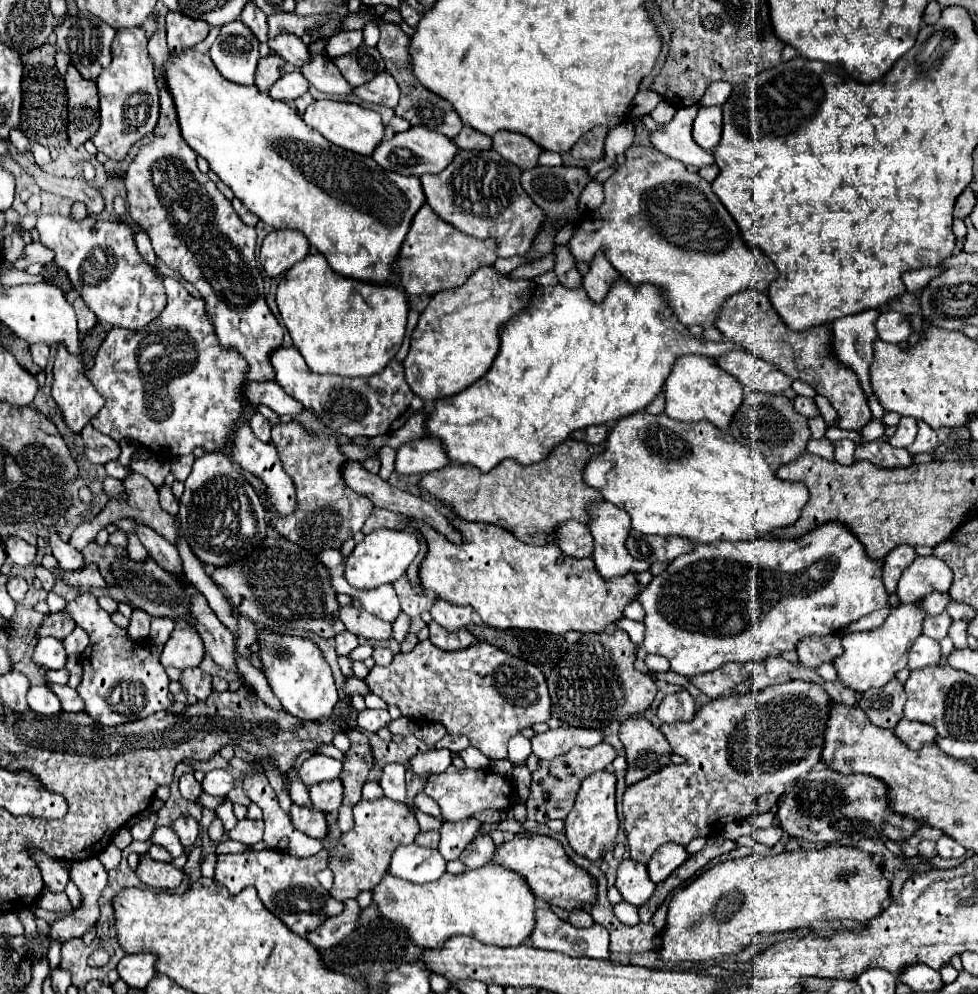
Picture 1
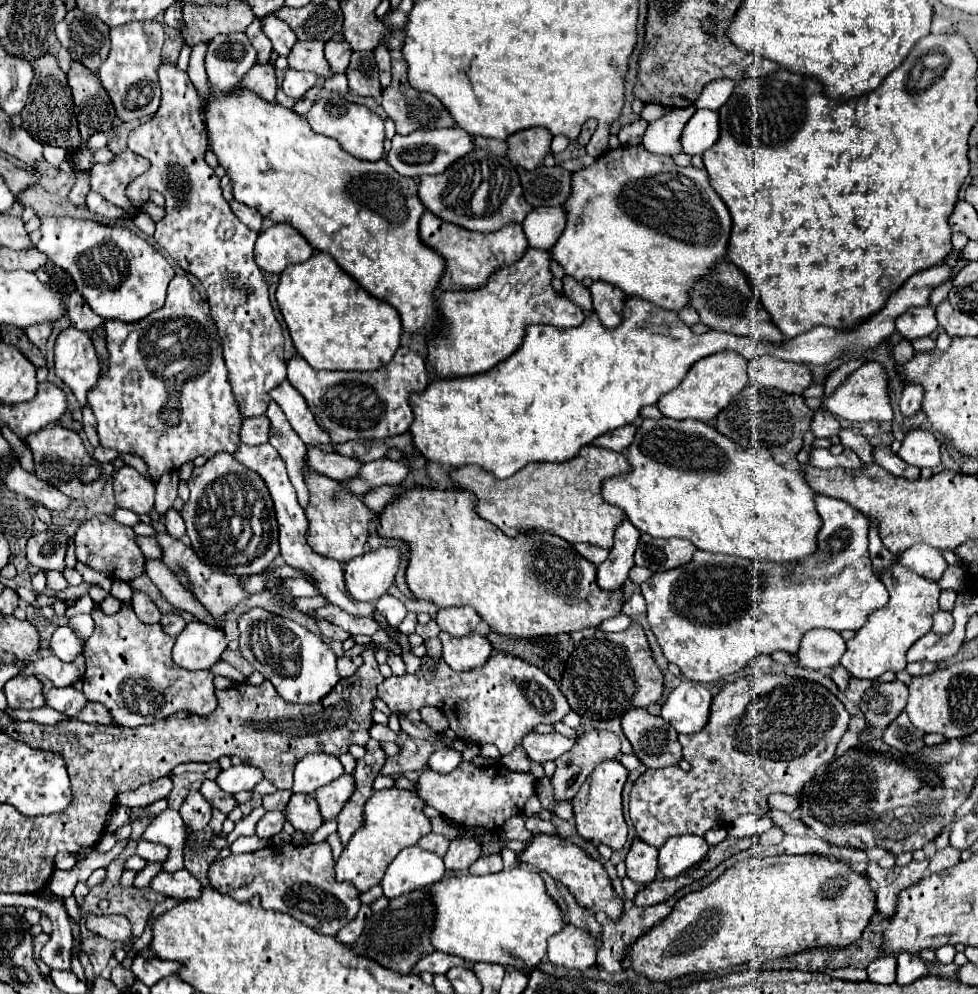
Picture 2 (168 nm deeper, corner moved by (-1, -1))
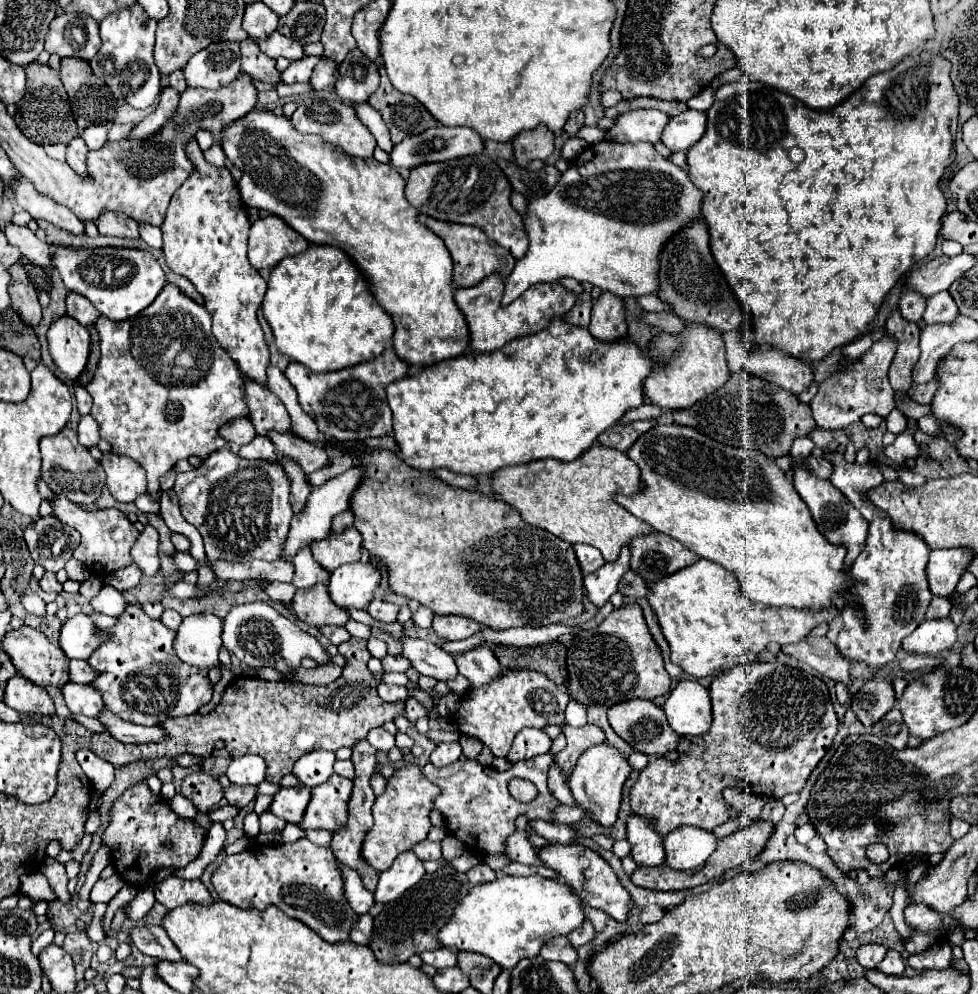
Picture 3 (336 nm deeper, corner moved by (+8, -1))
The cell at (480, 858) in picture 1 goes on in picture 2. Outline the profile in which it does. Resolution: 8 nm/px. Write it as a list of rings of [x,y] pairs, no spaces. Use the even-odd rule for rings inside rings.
[[[480,856],[472,866],[470,866],[470,874],[492,874],[492,872],[500,872],[502,870],[502,856]]]

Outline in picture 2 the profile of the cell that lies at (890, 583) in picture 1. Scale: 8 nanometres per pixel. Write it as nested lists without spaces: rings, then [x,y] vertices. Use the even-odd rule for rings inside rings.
[[[914,544],[912,548],[908,548],[900,556],[900,562],[932,582],[938,582],[942,578],[942,572],[948,568],[946,560],[942,558],[942,552],[926,544]]]

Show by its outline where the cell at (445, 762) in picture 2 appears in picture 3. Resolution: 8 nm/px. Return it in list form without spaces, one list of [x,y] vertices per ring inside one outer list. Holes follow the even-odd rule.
[[[459,742],[439,744],[439,746],[433,750],[429,762],[431,762],[433,766],[437,766],[437,768],[443,768],[443,766],[453,764],[459,756],[461,756],[461,746],[459,746]]]

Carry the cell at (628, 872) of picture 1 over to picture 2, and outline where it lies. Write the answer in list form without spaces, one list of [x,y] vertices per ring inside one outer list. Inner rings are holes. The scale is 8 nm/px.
[[[636,838],[626,856],[626,874],[638,884],[648,884],[656,878],[658,872],[656,864],[658,864],[658,848]]]

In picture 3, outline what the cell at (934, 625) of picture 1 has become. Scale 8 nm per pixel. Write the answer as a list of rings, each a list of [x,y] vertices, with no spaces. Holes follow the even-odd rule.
[[[933,596],[931,604],[929,604],[929,610],[927,610],[927,616],[929,620],[937,620],[937,618],[947,618],[951,612],[951,602],[947,598],[941,598],[941,596]]]

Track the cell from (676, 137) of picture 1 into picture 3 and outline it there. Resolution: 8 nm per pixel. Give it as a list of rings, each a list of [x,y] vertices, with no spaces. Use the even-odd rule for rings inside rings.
[[[629,110],[621,114],[615,126],[607,132],[617,142],[659,142],[669,116],[659,110]]]

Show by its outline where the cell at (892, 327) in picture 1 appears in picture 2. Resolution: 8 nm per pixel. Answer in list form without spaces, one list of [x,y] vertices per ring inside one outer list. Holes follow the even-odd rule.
[[[930,306],[910,308],[896,318],[896,330],[908,340],[930,336],[936,328],[938,328],[938,322],[934,318],[934,308]]]

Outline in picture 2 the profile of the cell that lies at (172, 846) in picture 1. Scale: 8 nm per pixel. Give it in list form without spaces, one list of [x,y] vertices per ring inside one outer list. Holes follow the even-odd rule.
[[[166,808],[162,810],[154,822],[146,828],[146,832],[140,836],[140,840],[148,840],[148,842],[158,842],[170,848],[170,856],[164,862],[164,870],[166,872],[174,872],[184,868],[184,840],[186,840],[186,832],[184,832],[184,820],[180,818],[178,810]]]

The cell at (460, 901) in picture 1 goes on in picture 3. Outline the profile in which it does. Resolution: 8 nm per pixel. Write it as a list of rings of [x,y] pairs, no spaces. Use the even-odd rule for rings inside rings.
[[[499,876],[489,884],[471,886],[455,906],[449,922],[439,930],[437,940],[457,952],[477,952],[495,960],[501,968],[513,970],[519,960],[539,956],[543,942],[569,934],[581,926],[585,914],[575,892],[567,884],[541,876]]]

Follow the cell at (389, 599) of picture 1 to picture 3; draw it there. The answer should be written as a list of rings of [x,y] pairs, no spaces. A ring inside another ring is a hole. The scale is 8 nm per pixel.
[[[373,600],[369,604],[369,614],[375,618],[375,620],[381,620],[381,622],[393,622],[397,618],[397,612],[399,612],[399,606],[391,604],[391,602],[385,602],[385,600]]]

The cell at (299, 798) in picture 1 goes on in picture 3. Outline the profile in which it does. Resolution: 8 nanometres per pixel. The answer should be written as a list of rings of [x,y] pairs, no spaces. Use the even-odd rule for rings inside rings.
[[[337,864],[337,870],[341,872],[341,878],[345,882],[345,898],[351,904],[351,908],[357,914],[365,914],[369,912],[369,908],[373,906],[373,894],[369,890],[365,890],[365,886],[361,884],[359,874],[349,874],[349,868],[345,864]]]

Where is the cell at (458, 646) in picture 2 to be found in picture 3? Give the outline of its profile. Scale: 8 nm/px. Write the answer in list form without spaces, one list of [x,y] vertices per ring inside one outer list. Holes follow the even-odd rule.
[[[477,646],[463,654],[455,654],[453,658],[455,658],[459,674],[469,678],[471,686],[489,684],[489,680],[497,678],[503,672],[497,658],[493,656],[493,652],[487,646]]]

